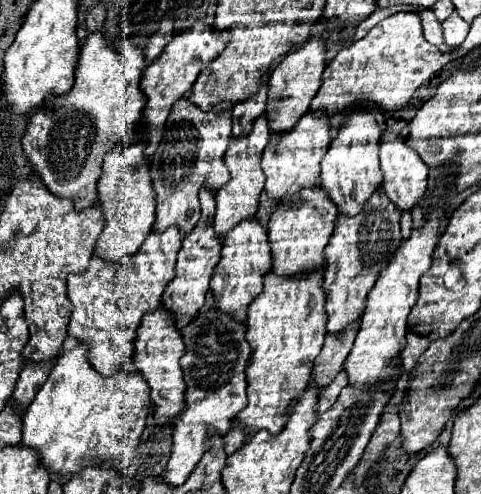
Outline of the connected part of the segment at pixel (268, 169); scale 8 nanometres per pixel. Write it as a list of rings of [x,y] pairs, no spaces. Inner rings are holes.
[[[309,110],[299,122],[285,132],[271,132],[271,140],[265,146],[263,158],[263,172],[267,176],[265,190],[271,198],[281,200],[285,194],[299,192],[303,188],[313,188],[319,182],[319,164],[327,152],[331,142],[329,136],[329,116],[325,110]]]

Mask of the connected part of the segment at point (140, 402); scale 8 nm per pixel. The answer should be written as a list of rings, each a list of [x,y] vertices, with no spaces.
[[[77,342],[73,348],[63,350],[63,356],[57,358],[57,364],[53,366],[47,382],[41,386],[35,400],[29,404],[25,412],[25,430],[21,444],[39,450],[41,464],[61,474],[73,474],[87,464],[101,464],[107,460],[129,460],[133,456],[135,446],[139,444],[139,436],[147,424],[149,410],[149,384],[137,370],[127,372],[125,368],[119,368],[119,372],[105,378],[97,370],[93,370],[87,356],[87,344]]]

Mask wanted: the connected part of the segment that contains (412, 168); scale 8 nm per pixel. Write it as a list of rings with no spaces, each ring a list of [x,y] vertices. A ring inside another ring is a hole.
[[[383,132],[383,138],[379,142],[379,158],[381,158],[381,170],[383,170],[383,190],[385,194],[397,204],[399,210],[413,208],[421,196],[427,190],[427,164],[421,160],[417,150],[413,150],[407,140],[399,132]]]

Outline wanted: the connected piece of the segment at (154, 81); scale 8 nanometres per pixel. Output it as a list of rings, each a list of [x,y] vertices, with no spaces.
[[[195,22],[195,26],[173,36],[173,40],[163,48],[163,52],[145,68],[141,78],[141,90],[147,96],[143,116],[148,127],[157,129],[165,125],[173,102],[193,88],[193,82],[197,80],[201,68],[209,64],[227,46],[229,38],[231,30],[215,30],[201,22]]]

